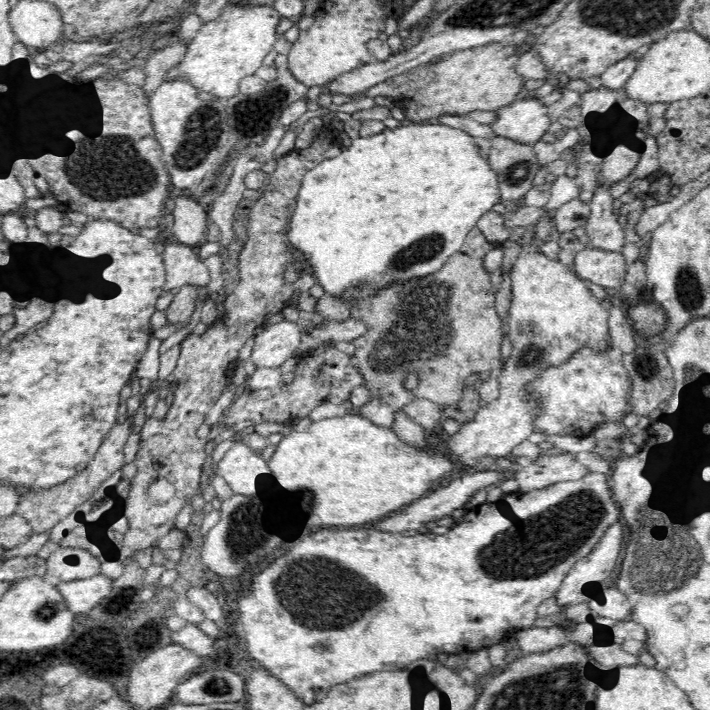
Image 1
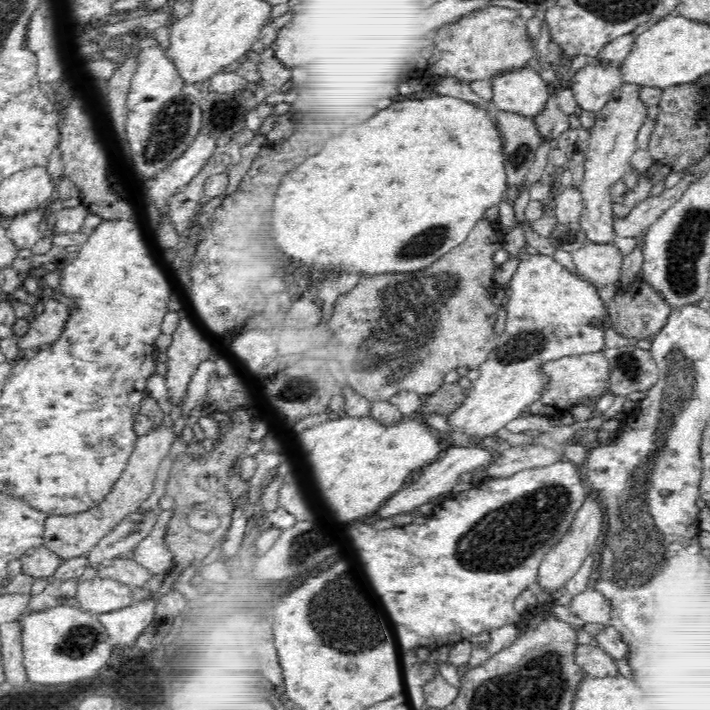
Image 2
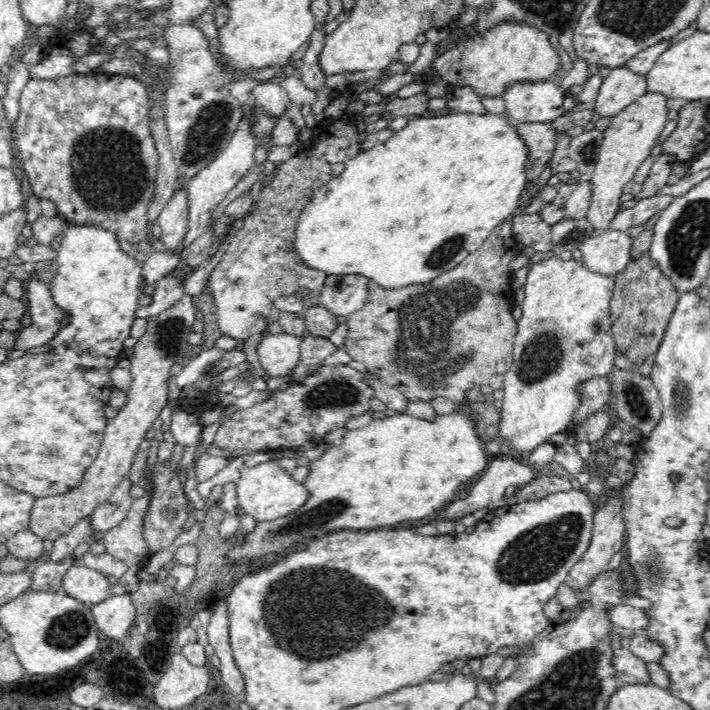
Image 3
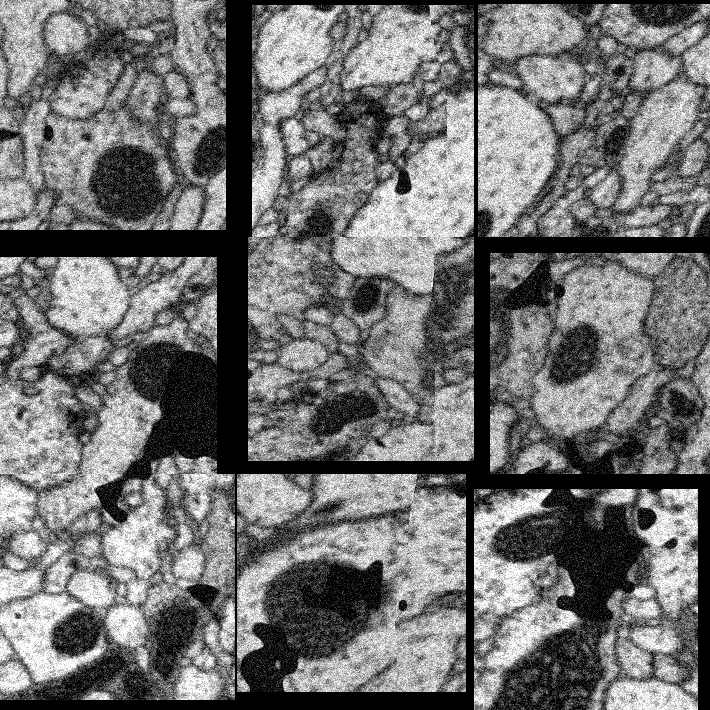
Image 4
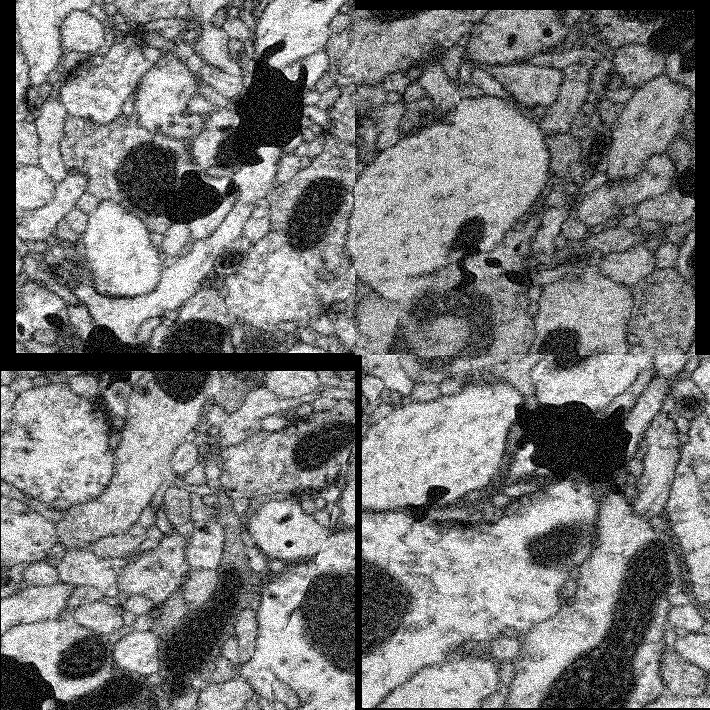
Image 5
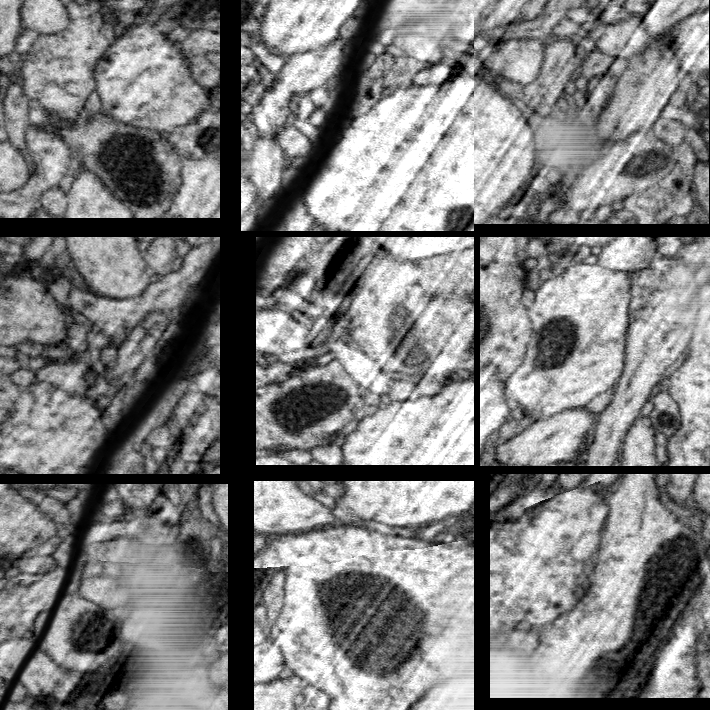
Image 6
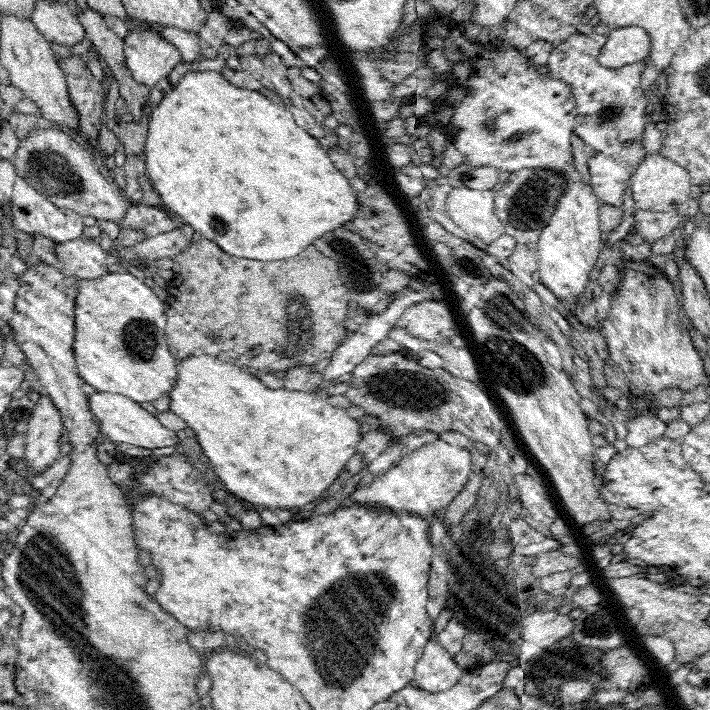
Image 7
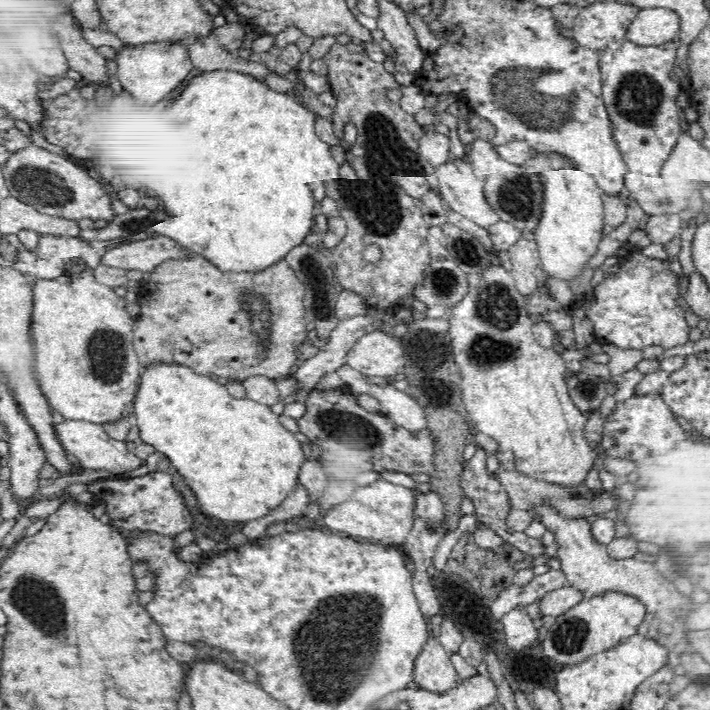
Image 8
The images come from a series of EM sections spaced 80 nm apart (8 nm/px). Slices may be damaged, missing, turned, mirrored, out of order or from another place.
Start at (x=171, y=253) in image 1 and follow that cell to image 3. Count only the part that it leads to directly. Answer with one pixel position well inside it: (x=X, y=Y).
(x=166, y=292)

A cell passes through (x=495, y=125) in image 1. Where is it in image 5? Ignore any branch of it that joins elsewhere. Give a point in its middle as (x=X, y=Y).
(x=531, y=85)

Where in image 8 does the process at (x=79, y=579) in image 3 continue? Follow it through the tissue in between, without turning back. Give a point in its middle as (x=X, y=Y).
(x=555, y=604)

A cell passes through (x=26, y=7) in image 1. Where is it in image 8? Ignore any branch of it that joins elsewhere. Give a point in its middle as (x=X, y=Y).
(x=651, y=27)

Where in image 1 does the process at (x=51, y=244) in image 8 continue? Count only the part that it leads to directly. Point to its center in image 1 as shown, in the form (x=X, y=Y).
(x=607, y=270)

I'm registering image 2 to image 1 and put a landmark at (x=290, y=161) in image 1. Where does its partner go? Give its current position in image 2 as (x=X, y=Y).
(x=258, y=157)

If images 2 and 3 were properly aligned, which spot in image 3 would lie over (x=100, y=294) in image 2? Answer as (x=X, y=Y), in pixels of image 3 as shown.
(x=72, y=303)

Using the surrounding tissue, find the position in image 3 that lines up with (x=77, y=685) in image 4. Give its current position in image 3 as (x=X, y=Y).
(x=78, y=681)

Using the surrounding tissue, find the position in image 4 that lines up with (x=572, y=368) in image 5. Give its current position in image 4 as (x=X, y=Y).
(x=580, y=380)

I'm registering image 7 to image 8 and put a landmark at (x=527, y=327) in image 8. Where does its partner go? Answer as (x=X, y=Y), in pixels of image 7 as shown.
(x=532, y=342)

